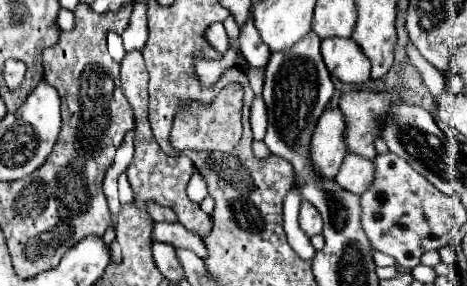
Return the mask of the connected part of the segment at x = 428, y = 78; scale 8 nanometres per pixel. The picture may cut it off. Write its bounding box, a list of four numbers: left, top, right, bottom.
[408,44,444,98]

